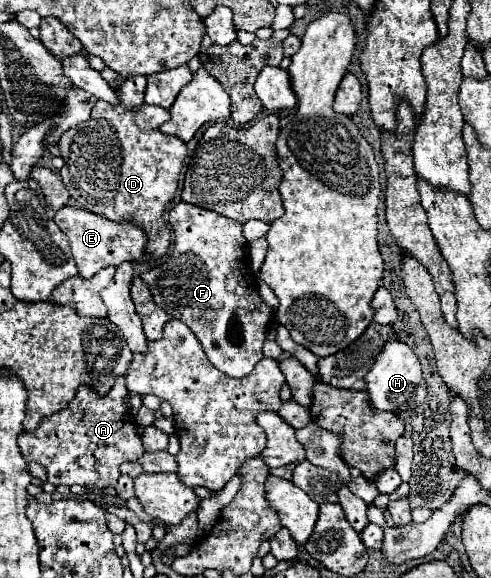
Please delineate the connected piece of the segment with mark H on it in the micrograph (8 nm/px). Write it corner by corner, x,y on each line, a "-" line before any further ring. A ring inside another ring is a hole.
389,340
381,352
375,358
373,368
365,376
367,392
371,398
371,404
377,410
387,410
387,412
407,412
413,410
415,406
423,404
427,398
427,386
421,374
421,364
419,358
413,354
413,350
399,342
399,340

